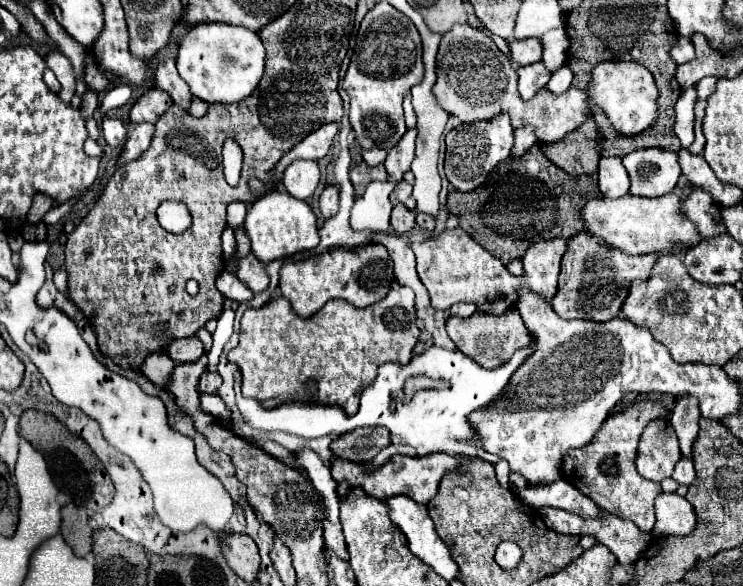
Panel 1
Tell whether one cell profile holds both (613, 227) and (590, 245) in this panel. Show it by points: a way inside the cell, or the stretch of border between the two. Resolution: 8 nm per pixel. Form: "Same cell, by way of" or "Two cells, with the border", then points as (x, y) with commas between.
Two cells, with the border (585, 231), (588, 231), (590, 234), (602, 238), (602, 240), (605, 240), (606, 244), (610, 245), (613, 249), (624, 251), (626, 254), (659, 254)

